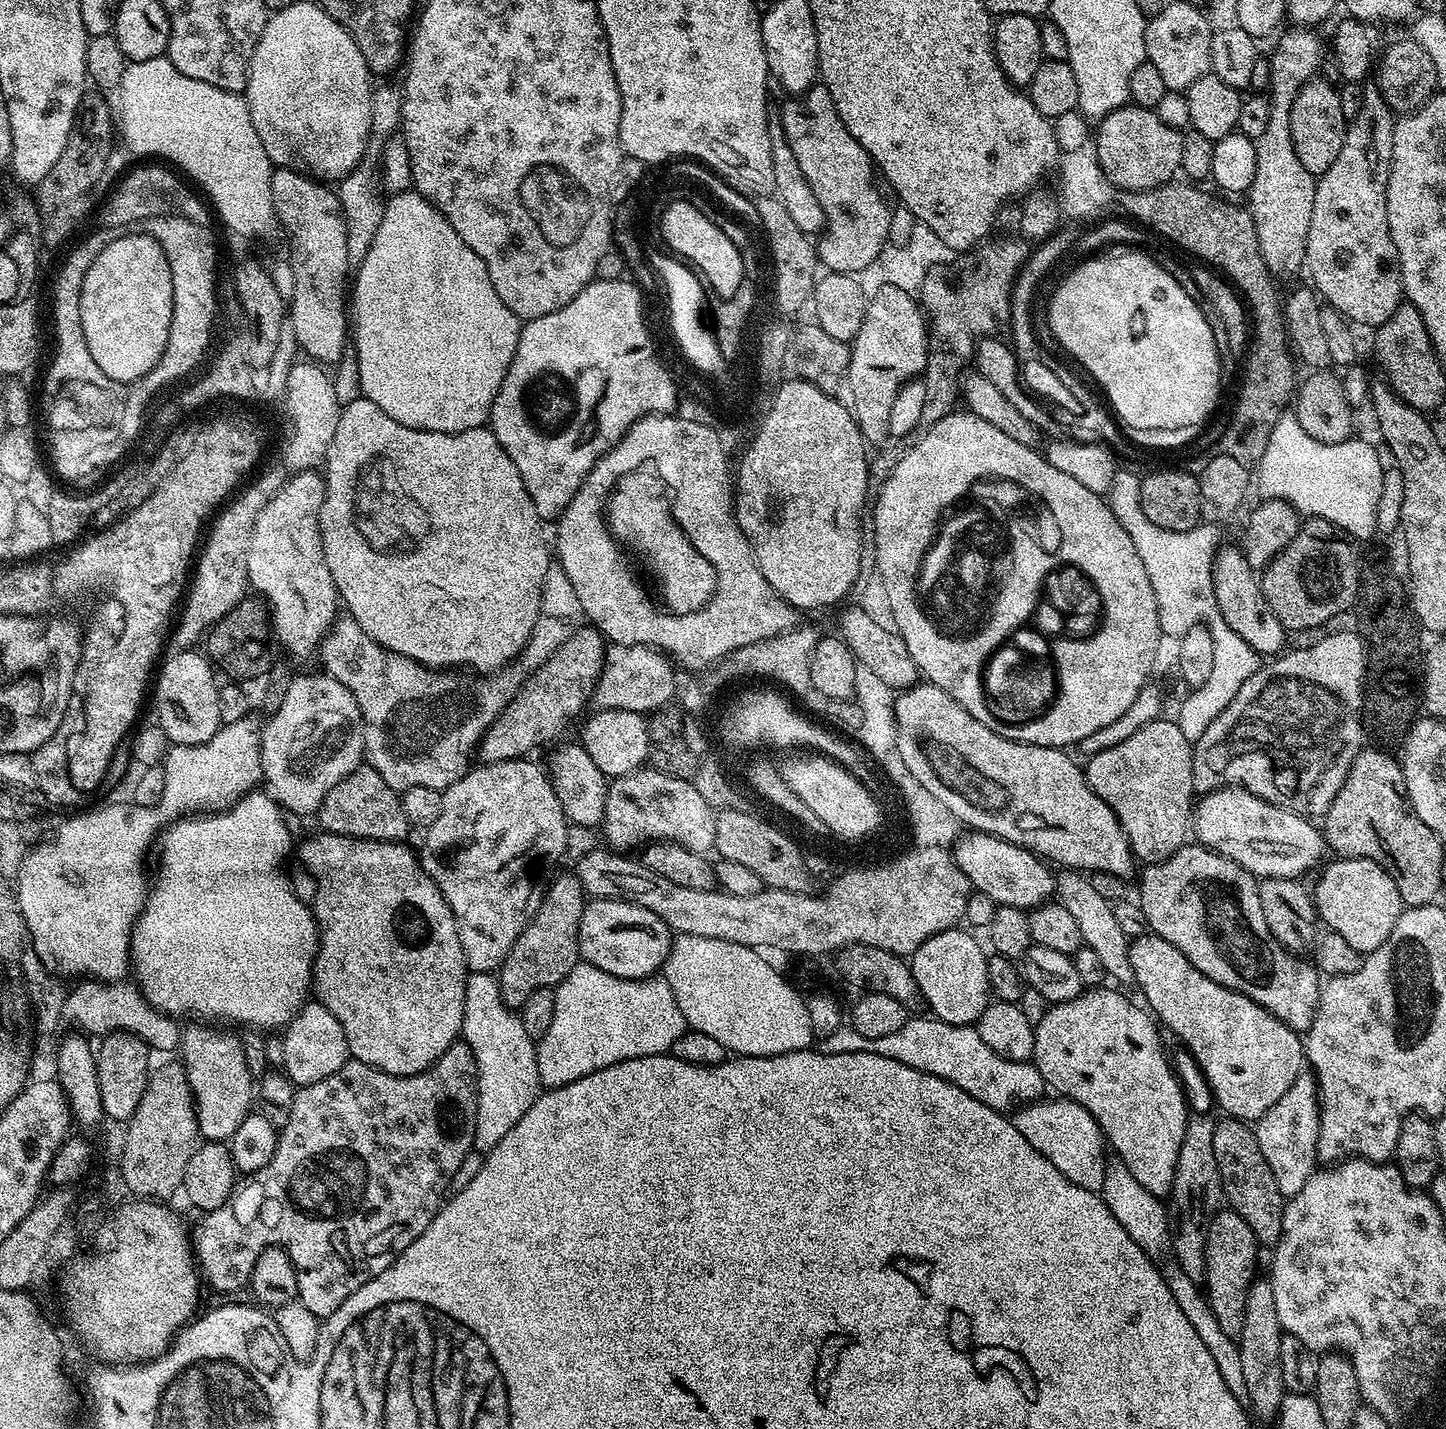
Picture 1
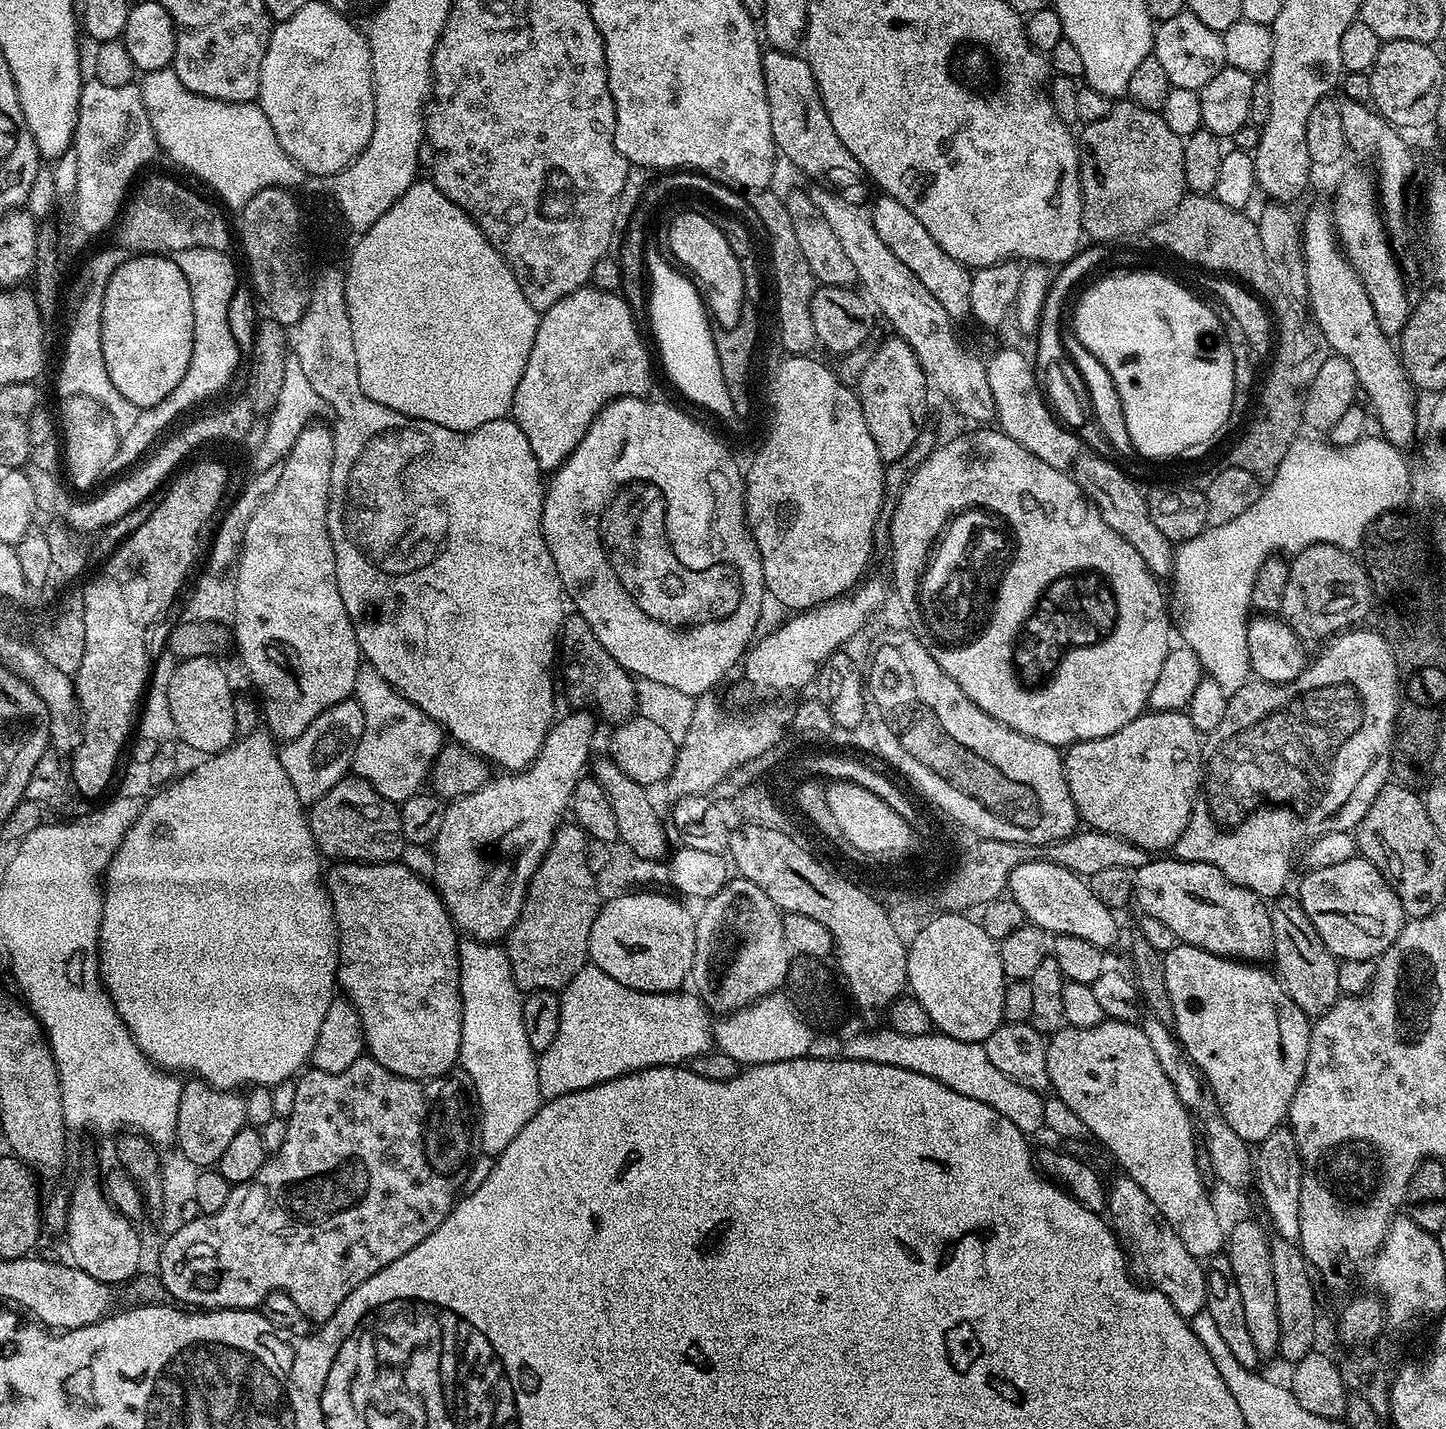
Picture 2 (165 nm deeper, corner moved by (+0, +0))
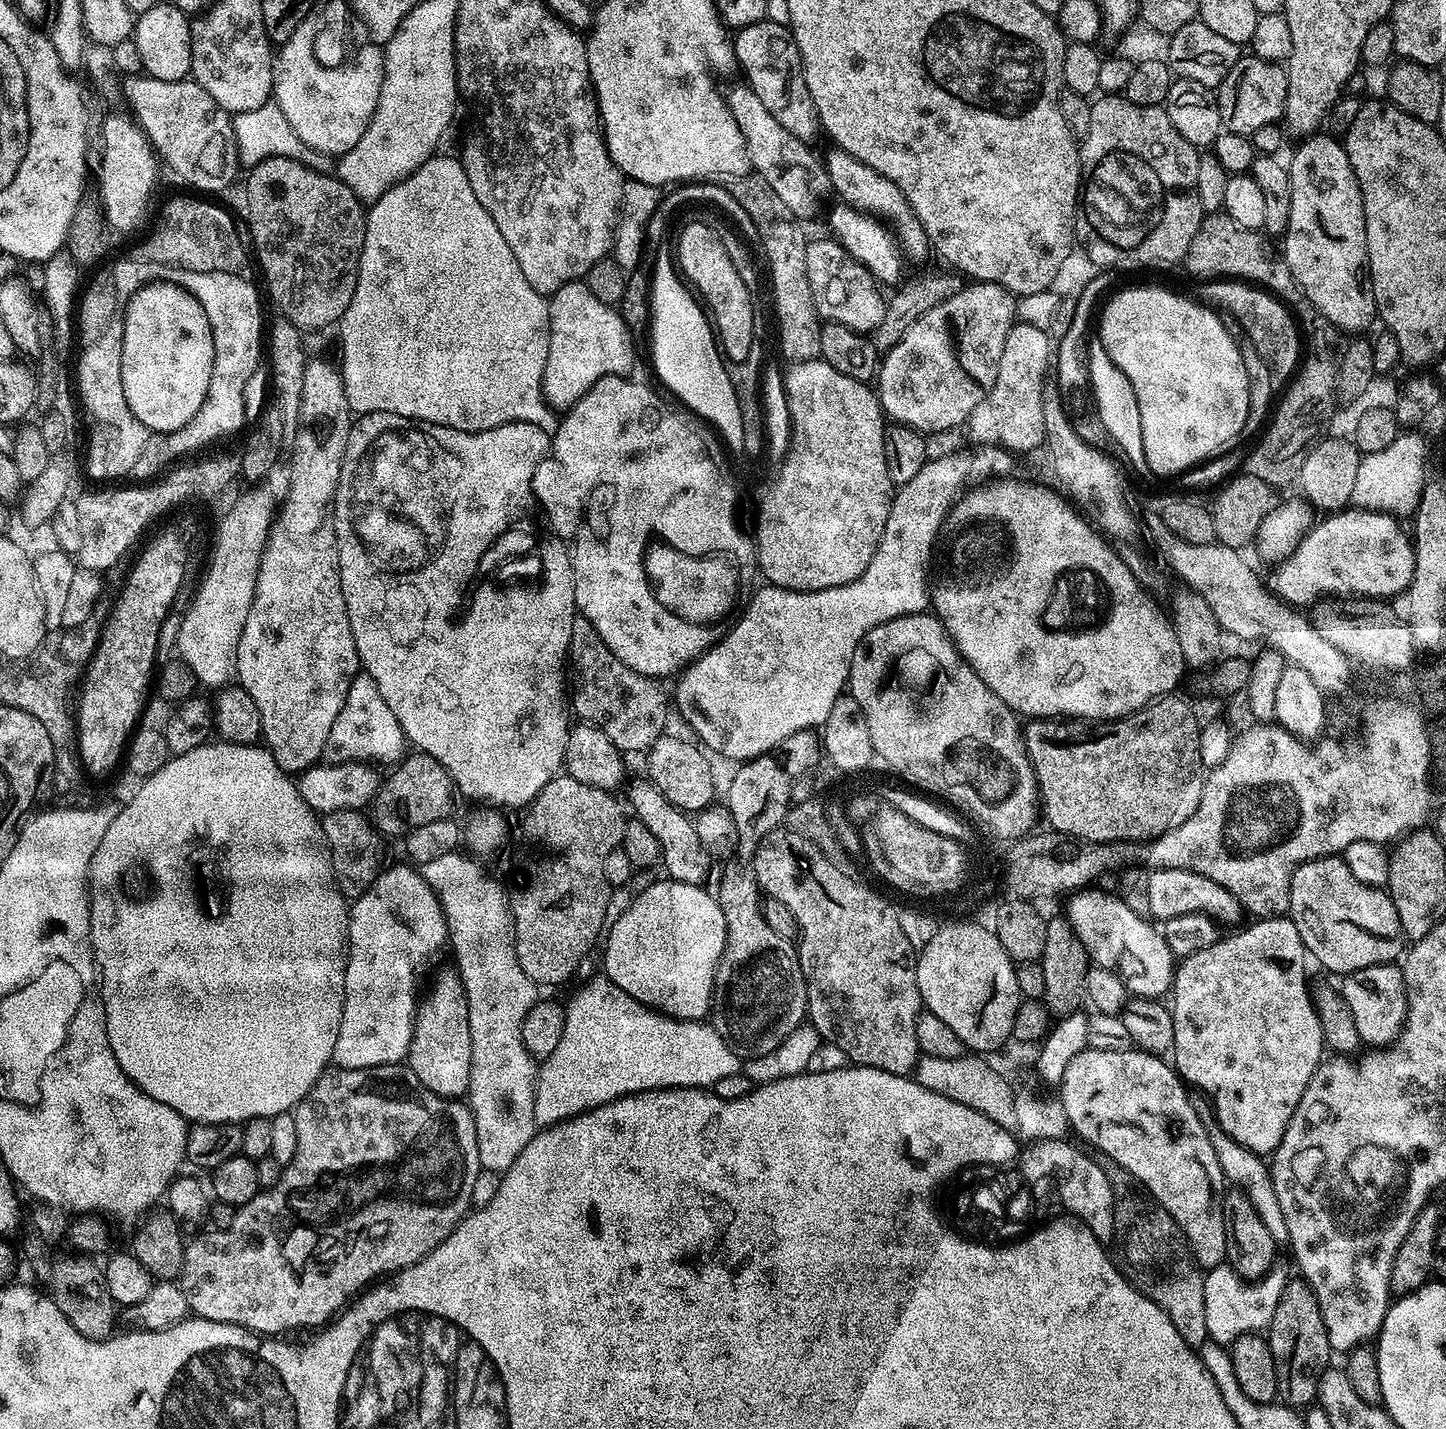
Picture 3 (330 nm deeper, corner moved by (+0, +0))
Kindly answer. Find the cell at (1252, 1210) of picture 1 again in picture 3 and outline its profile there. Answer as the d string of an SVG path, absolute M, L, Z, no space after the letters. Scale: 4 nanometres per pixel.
M1303 1278L1289 1279L1287 1286L1282 1290L1278 1306L1274 1306L1274 1318L1266 1329L1266 1339L1270 1346L1270 1354L1274 1354L1274 1370L1278 1374L1276 1390L1279 1399L1290 1408L1307 1409L1316 1399L1320 1375L1329 1368L1331 1360L1328 1359L1333 1359L1334 1353L1326 1338L1326 1326L1322 1322L1322 1310L1318 1306L1318 1298Z

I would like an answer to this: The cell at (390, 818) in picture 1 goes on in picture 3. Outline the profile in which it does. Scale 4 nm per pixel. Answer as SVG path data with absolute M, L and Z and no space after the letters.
M359 808L334 810L323 817L324 837L328 850L332 854L332 873L336 876L336 885L345 898L355 898L366 894L370 886L380 877L385 867L384 843L385 837L371 819L364 817Z

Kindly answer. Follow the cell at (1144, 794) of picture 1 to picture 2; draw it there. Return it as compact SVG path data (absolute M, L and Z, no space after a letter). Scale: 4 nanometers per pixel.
M1145 711L1114 734L1079 740L1063 753L1062 759L1077 817L1083 823L1085 820L1089 829L1126 838L1149 854L1171 849L1186 830L1202 775L1202 733L1195 728L1187 711Z

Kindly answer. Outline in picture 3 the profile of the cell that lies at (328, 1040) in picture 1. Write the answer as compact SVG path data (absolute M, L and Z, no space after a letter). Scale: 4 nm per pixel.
M404 864L385 867L374 886L351 901L344 1005L332 1054L336 1068L399 1064L407 1057L418 1002L416 971L448 939L436 895L415 867Z

